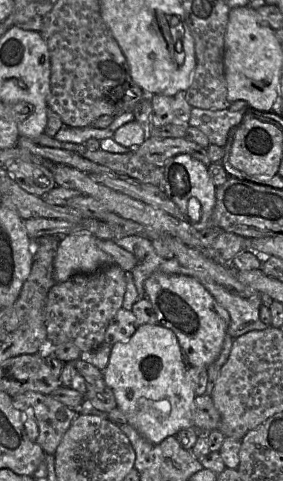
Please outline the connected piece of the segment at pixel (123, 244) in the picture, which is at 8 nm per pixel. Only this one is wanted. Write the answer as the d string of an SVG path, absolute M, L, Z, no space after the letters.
M128 235L113 241L119 247L132 253L137 259L137 264L131 270L131 273L138 293L138 299L146 297L144 282L155 272L169 275L189 275L189 270L182 267L175 258L164 259L158 256L148 238Z

